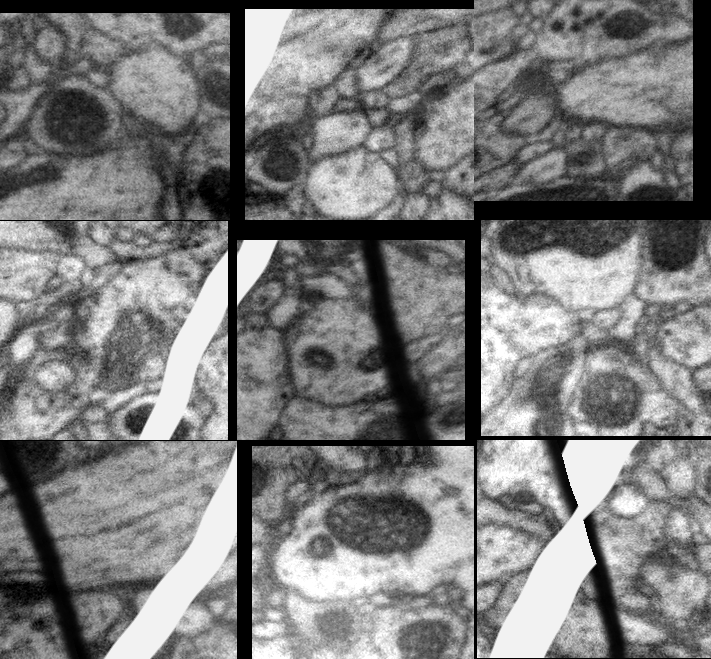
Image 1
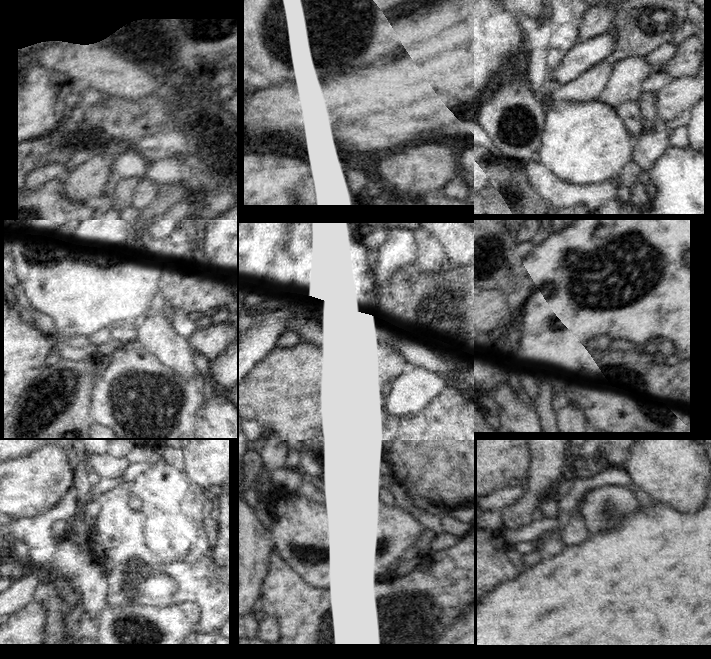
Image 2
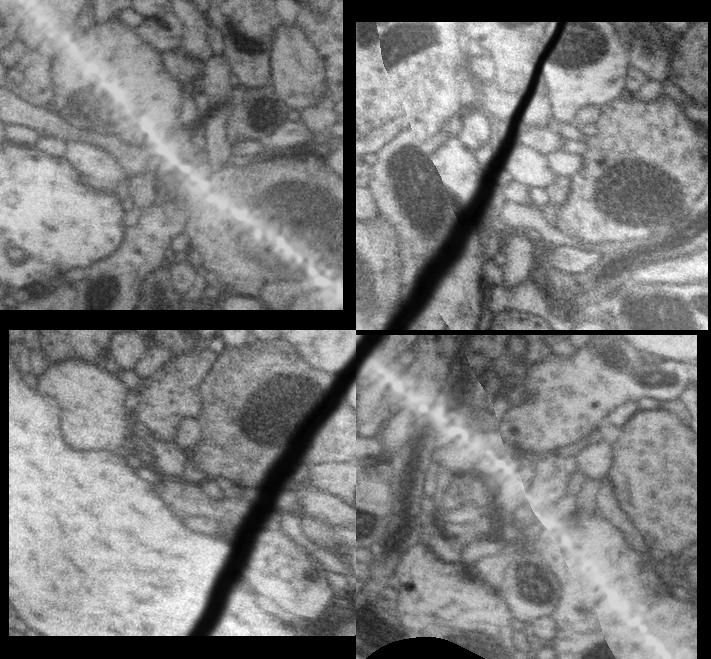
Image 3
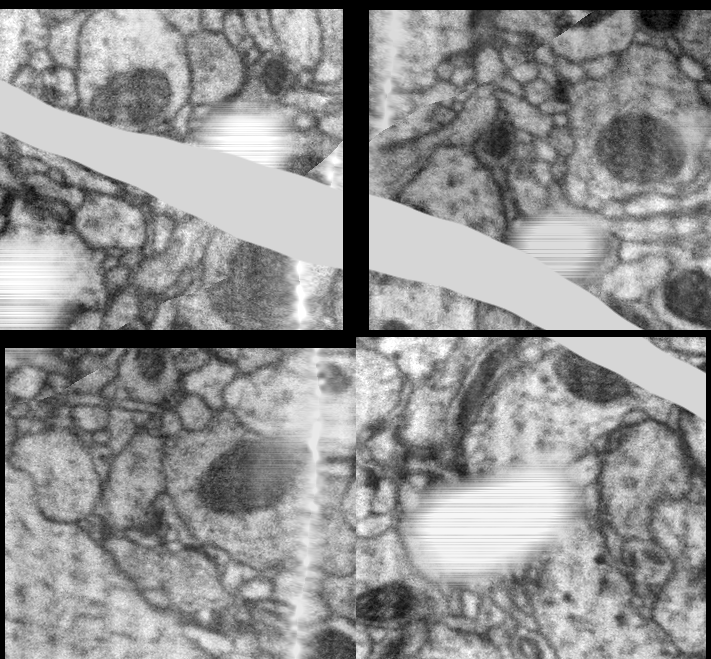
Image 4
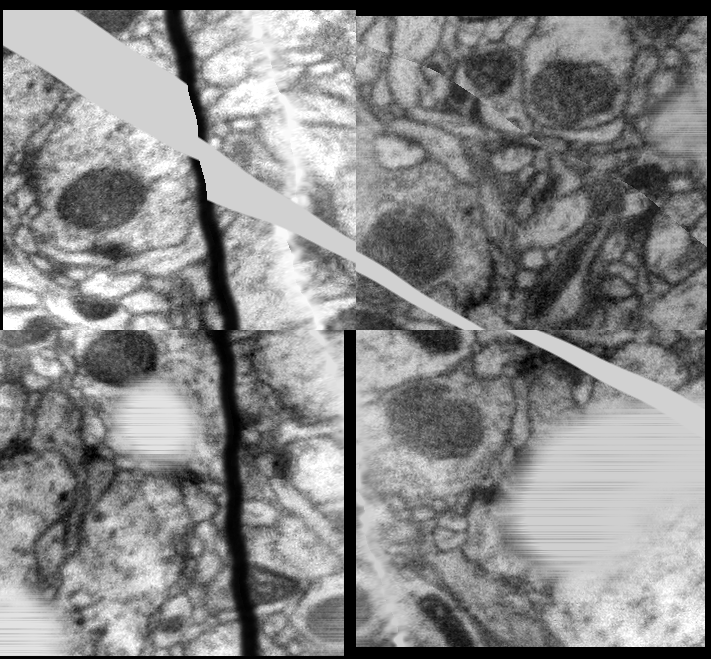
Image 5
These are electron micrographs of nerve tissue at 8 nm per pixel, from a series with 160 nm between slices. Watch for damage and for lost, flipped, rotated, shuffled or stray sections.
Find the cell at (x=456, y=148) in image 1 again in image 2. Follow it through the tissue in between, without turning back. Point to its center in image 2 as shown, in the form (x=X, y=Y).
(x=679, y=96)

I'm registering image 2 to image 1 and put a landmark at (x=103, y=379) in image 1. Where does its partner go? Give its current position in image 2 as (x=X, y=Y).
(x=107, y=596)

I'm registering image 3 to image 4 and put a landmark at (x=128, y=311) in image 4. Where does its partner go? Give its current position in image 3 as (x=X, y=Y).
(x=122, y=258)

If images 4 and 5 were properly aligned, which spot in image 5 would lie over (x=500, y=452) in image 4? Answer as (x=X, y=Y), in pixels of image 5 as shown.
(x=200, y=431)

